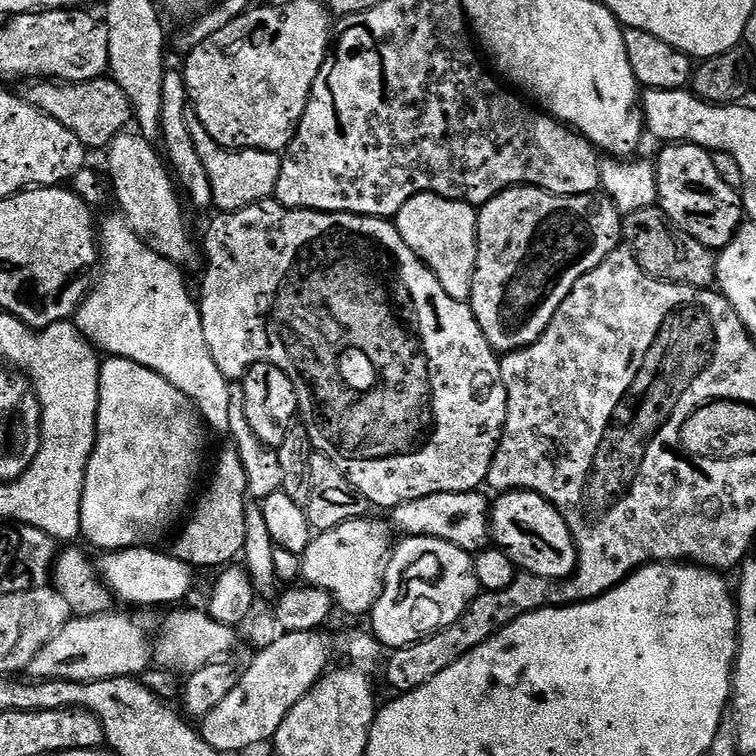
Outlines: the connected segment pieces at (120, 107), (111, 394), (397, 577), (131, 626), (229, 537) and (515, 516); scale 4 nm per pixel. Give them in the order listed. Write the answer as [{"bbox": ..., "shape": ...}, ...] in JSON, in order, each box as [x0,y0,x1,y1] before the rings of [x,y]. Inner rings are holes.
[{"bbox":[22,76,134,150],"shape":[[[106,76],[83,81],[38,80],[25,88],[22,98],[28,105],[66,126],[66,130],[70,130],[70,134],[74,134],[74,138],[78,138],[88,150],[107,149],[113,138],[125,131],[134,118],[126,92]]]},{"bbox":[82,358,205,554],"shape":[[[126,358],[105,359],[100,365],[96,445],[88,463],[82,496],[83,539],[88,539],[96,548],[105,548],[103,551],[108,554],[121,548],[159,545],[159,540],[172,527],[175,529],[189,511],[192,487],[200,476],[200,463],[204,460],[204,432],[205,425],[191,398],[166,378]]]},{"bbox":[370,536,481,650],"shape":[[[404,536],[401,541],[401,544],[399,541],[393,547],[392,555],[388,558],[388,566],[384,570],[384,589],[370,613],[371,631],[375,639],[388,650],[417,644],[425,636],[433,636],[435,632],[458,622],[458,618],[462,618],[472,605],[472,599],[481,591],[473,553],[429,536]]]},{"bbox":[31,610,154,684],"shape":[[[109,610],[97,616],[70,620],[67,627],[33,658],[31,675],[37,680],[69,680],[85,684],[119,676],[136,678],[147,673],[154,660],[153,641],[148,641],[142,625],[135,624],[128,616],[115,616],[114,613]]]},{"bbox":[170,446,250,570],"shape":[[[228,446],[228,449],[217,458],[216,469],[212,472],[212,481],[208,484],[208,493],[200,501],[198,500],[195,501],[190,515],[179,529],[180,537],[173,542],[172,548],[170,547],[171,555],[192,565],[196,570],[200,568],[220,570],[239,561],[246,542],[244,509],[250,497],[246,470],[235,447]]]},{"bbox":[490,490,576,580],"shape":[[[508,490],[500,496],[490,508],[492,521],[491,539],[495,547],[505,552],[521,573],[529,576],[541,576],[543,580],[567,580],[576,570],[576,538],[569,521],[558,514],[558,510],[549,500],[544,500],[537,492]]]}]

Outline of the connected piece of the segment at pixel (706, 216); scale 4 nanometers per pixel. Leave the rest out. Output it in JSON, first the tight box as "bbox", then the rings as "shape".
{"bbox":[654,143,746,250],"shape":[[[669,143],[661,148],[664,149],[660,157],[654,160],[660,195],[658,206],[678,227],[686,230],[686,234],[698,238],[698,242],[713,250],[726,247],[746,216],[741,193],[722,182],[718,169],[714,167],[712,153],[705,148],[685,143]]]}

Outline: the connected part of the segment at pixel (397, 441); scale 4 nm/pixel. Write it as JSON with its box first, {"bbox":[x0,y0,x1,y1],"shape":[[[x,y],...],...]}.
{"bbox":[198,199,508,510],"shape":[[[275,199],[251,204],[237,212],[213,215],[212,225],[202,239],[202,252],[206,257],[204,285],[198,303],[206,344],[213,354],[214,363],[229,382],[243,381],[256,363],[270,363],[285,372],[297,391],[299,419],[308,428],[312,447],[321,452],[358,489],[369,505],[391,510],[414,498],[426,498],[443,492],[474,492],[487,481],[488,471],[496,448],[504,433],[508,391],[502,382],[501,357],[486,342],[482,326],[474,318],[465,301],[450,298],[438,278],[406,246],[391,219],[379,216],[355,216],[349,212],[309,212],[283,208]]]}

